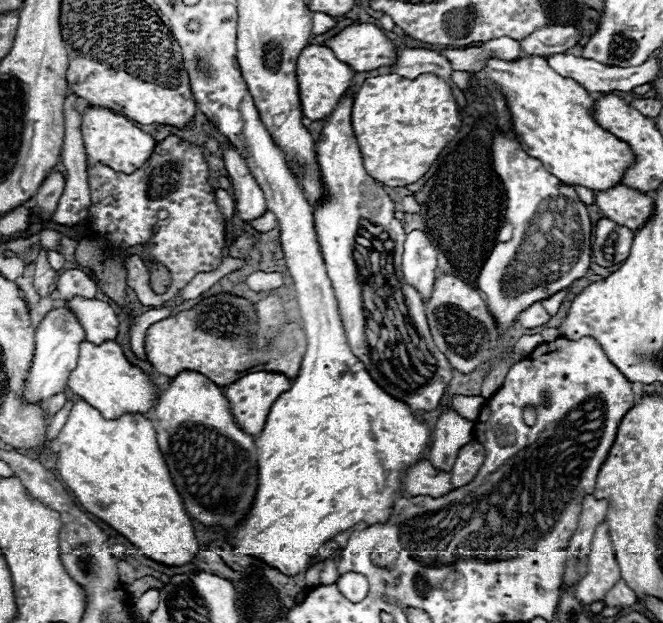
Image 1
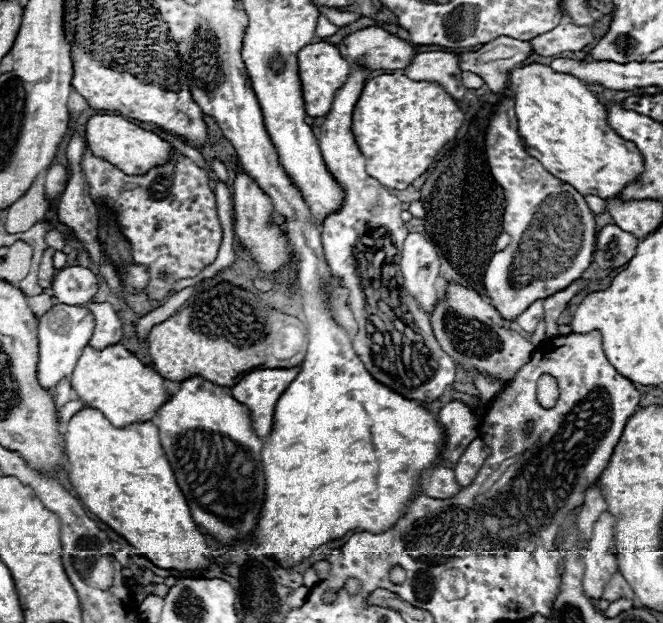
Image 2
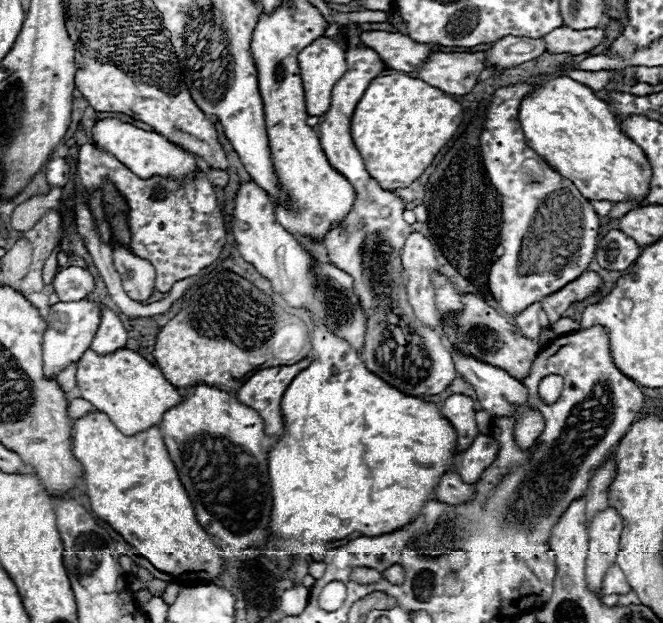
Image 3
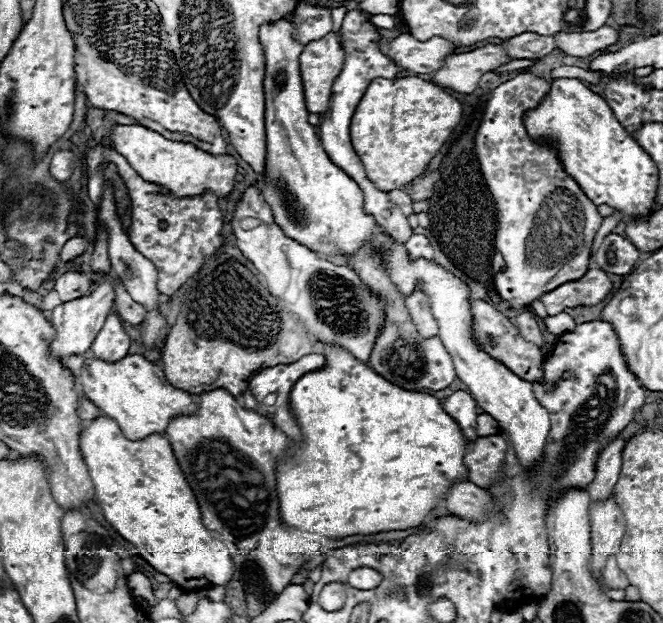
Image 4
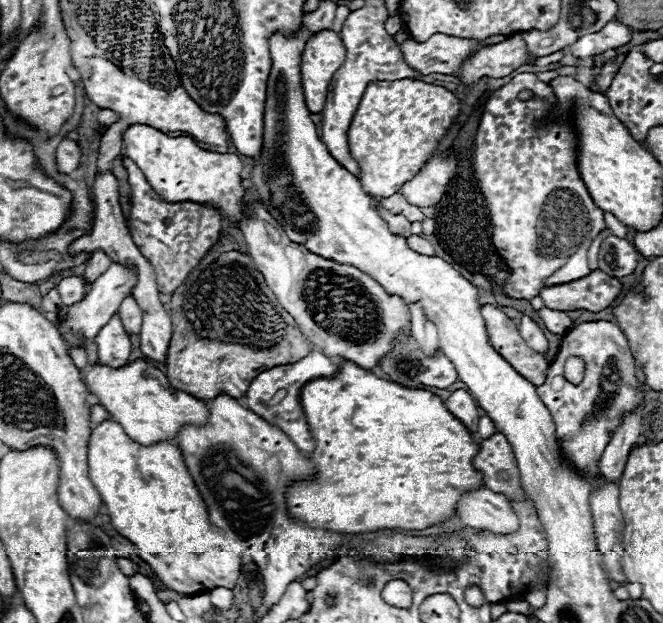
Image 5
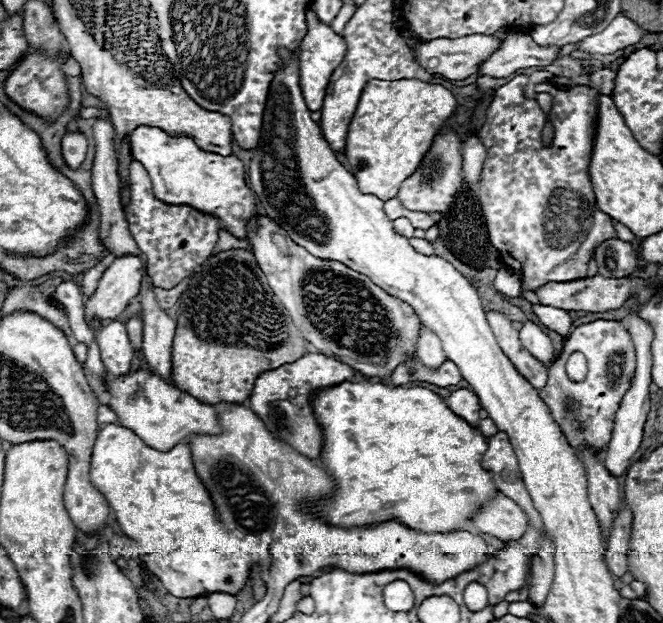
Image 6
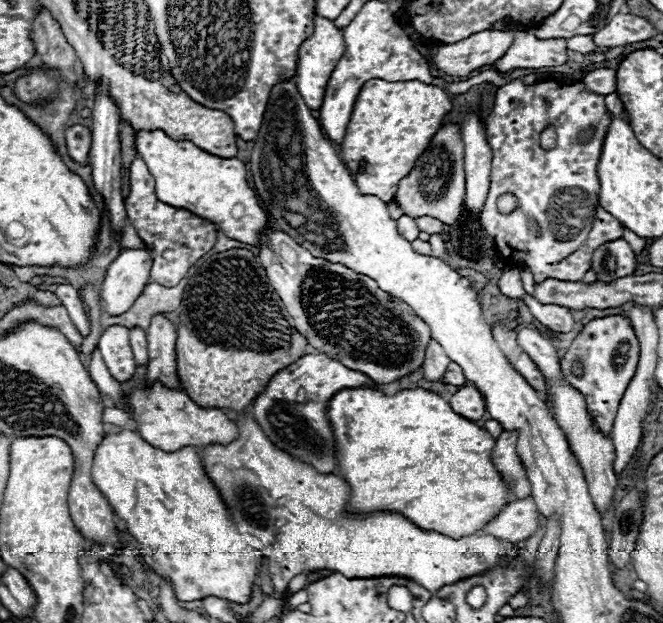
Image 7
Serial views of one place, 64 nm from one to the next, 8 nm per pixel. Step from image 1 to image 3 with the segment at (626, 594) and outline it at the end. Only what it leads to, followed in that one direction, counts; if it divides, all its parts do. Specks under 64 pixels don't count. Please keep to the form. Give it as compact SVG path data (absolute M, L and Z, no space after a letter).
M614 564L606 578L604 578L604 584L602 584L602 596L608 596L608 594L628 594L632 592L632 588L628 586L626 582L626 576L622 574L622 570Z

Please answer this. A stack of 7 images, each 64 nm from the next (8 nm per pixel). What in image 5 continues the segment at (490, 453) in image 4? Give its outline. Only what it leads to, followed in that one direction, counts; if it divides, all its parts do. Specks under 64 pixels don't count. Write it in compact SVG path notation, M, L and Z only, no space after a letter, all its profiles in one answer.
M498 432L482 440L478 454L472 458L472 466L482 474L484 486L488 486L492 492L500 492L514 500L524 496L520 472L504 434Z

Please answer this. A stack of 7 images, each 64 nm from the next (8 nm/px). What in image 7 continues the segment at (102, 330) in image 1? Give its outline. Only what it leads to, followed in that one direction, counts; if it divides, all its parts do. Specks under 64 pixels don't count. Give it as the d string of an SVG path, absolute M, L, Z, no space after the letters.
M114 324L114 326L106 328L98 340L98 350L114 380L126 382L132 378L136 360L134 360L132 348L130 348L126 326Z

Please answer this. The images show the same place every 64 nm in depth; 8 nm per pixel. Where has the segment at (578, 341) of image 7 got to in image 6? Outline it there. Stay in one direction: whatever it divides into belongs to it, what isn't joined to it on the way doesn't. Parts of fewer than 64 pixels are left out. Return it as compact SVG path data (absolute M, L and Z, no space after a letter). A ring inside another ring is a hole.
M594 320L594 322L578 326L572 334L568 334L562 354L550 366L548 382L540 390L540 398L546 402L556 424L560 426L562 434L566 436L568 444L576 452L580 452L582 448L602 450L608 446L612 430L614 430L614 422L616 422L616 412L622 404L624 394L630 390L630 382L634 378L634 368L636 368L634 344L632 344L628 330L620 322ZM572 352L582 352L586 356L588 376L582 382L572 382L566 376L564 364ZM570 398L576 404L576 416L572 416L566 410L566 402Z

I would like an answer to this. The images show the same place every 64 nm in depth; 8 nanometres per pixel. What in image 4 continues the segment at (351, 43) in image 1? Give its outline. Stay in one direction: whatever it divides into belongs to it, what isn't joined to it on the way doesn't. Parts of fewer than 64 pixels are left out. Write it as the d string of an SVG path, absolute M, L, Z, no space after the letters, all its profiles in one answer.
M400 34L394 40L382 36L378 40L378 46L394 64L398 64L410 74L434 72L442 66L442 60L456 48L440 36L434 36L426 42L418 42L410 34Z

